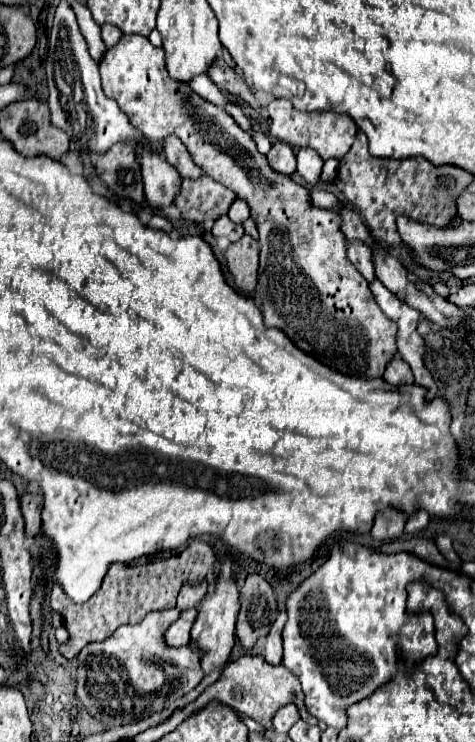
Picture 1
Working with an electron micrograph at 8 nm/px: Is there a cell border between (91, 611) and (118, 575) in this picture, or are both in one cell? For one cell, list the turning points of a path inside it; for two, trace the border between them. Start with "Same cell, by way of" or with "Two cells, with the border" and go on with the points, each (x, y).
Same cell, by way of (100, 611), (113, 593)

